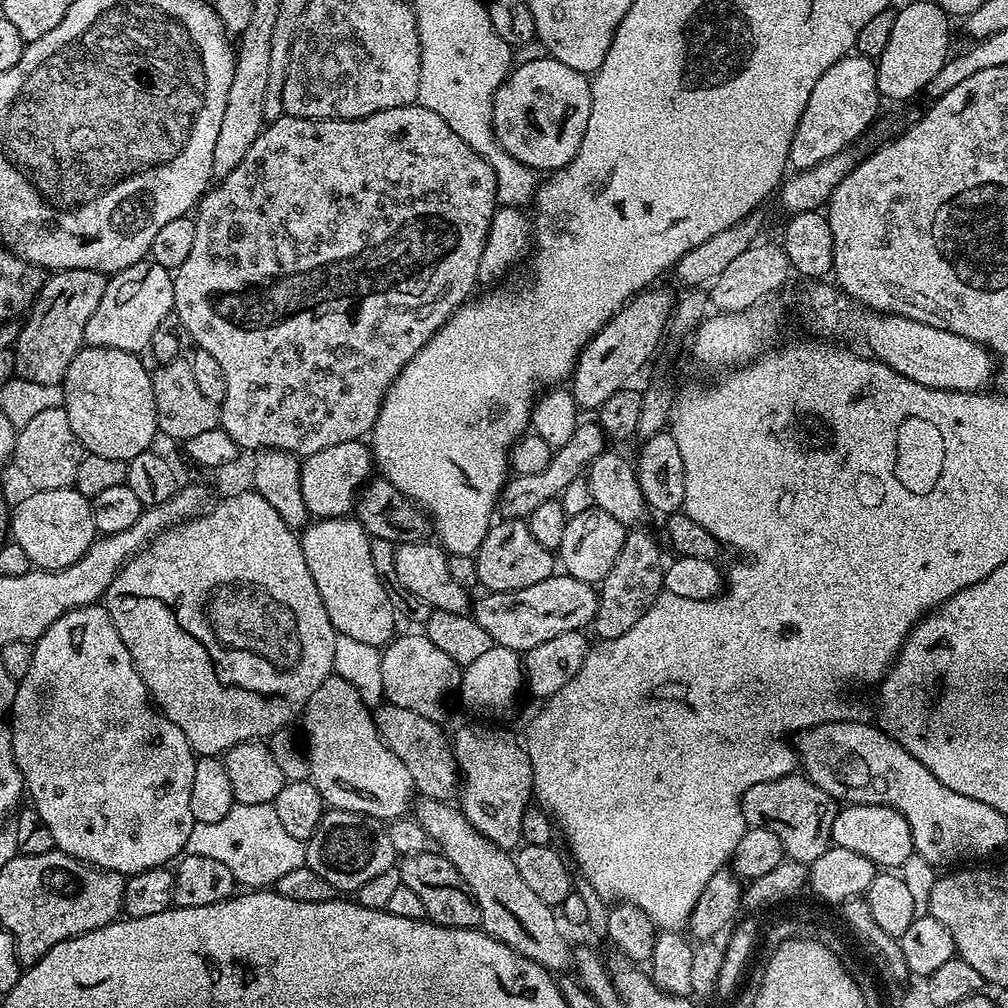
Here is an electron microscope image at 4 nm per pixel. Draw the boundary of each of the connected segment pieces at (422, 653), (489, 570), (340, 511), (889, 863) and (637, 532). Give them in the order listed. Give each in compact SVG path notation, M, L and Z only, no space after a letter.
M412 631L416 632L408 632L405 636L397 635L389 640L381 651L385 701L394 706L402 706L402 710L414 710L414 714L422 714L422 718L444 722L452 698L454 702L460 687L461 665L456 664L454 658L449 658L444 651L438 650L438 646L434 646L434 642L430 642L423 631Z
M500 518L489 528L482 546L475 554L478 566L479 587L490 592L513 592L522 590L522 586L535 586L554 575L553 549L542 546L530 534L527 519L514 520Z
M364 440L338 442L338 446L326 446L326 450L318 450L318 454L303 457L300 466L301 492L309 513L325 520L335 516L347 517L353 511L360 489L373 472L372 450Z
M848 804L841 807L834 818L832 844L842 850L854 850L854 854L870 858L872 864L884 870L899 869L914 856L911 826L899 810L888 805Z
M639 528L631 529L625 535L614 566L600 583L599 606L592 623L592 630L600 640L613 640L626 634L663 592L664 561L660 558L658 544L650 533Z

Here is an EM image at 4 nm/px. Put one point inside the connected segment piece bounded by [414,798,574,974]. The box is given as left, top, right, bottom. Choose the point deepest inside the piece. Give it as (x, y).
(511, 912)

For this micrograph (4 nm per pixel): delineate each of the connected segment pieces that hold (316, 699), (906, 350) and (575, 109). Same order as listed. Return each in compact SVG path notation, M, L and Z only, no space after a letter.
M335 674L328 676L310 694L310 702L304 707L303 724L312 771L310 779L329 809L361 812L385 822L409 815L414 804L410 770L402 766L402 758L384 743L369 705L362 702L350 682Z
M864 314L860 320L860 332L868 343L867 351L907 380L918 382L927 388L947 392L980 392L994 380L994 356L988 349L975 344L970 338L930 326L926 322L914 322L901 316Z
M551 58L528 60L524 65L513 67L504 83L496 92L492 107L492 129L496 131L496 140L518 162L533 170L564 168L578 154L582 138L586 134L586 122L590 122L592 113L592 85L585 73L574 70L562 62Z

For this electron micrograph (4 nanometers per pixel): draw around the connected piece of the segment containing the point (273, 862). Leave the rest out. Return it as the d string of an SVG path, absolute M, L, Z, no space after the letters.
M235 803L222 822L193 823L184 852L190 856L218 858L218 862L234 874L237 885L248 890L264 890L286 878L290 870L305 867L304 845L305 841L294 838L294 834L282 826L275 803Z

